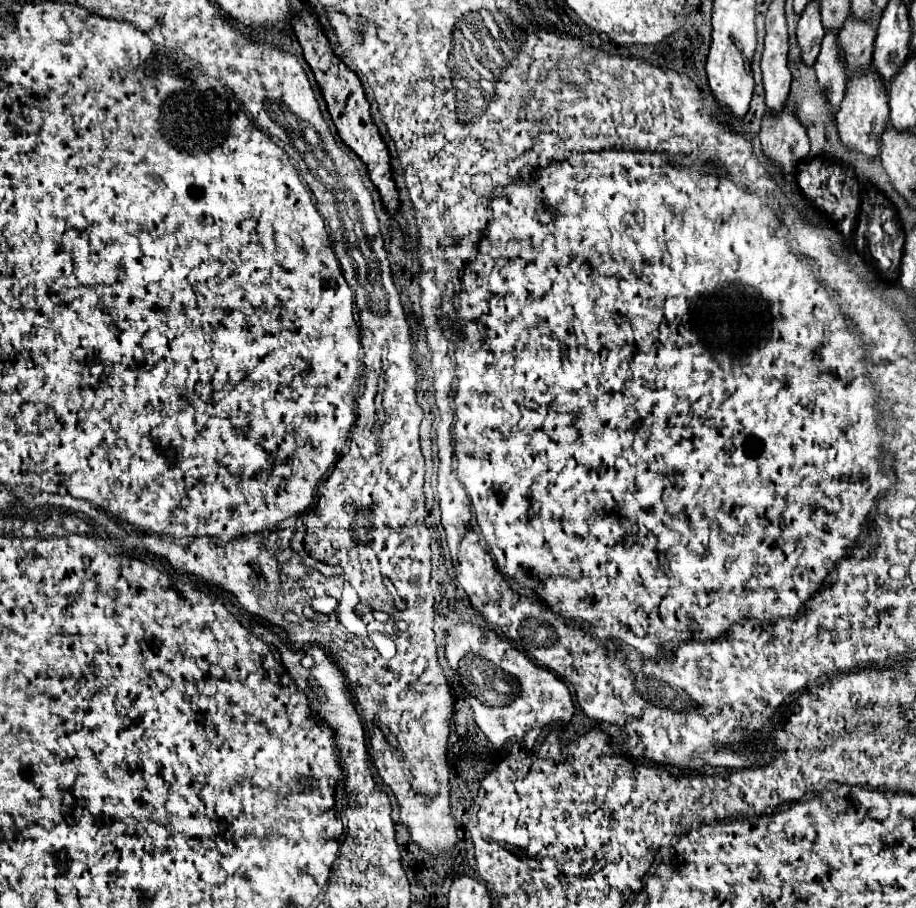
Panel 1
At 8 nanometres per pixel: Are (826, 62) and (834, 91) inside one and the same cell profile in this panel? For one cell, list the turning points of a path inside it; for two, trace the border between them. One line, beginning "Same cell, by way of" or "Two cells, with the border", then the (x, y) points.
Same cell, by way of (836, 76)

